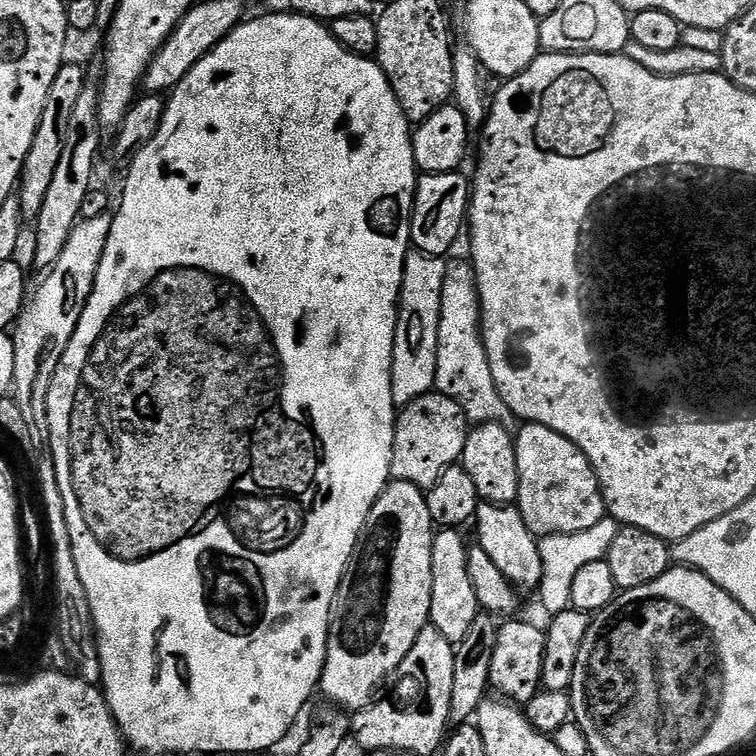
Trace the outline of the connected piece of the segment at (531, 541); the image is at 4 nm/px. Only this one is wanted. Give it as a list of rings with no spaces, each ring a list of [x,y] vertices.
[[[482,502],[476,508],[475,528],[478,534],[477,545],[485,550],[490,560],[494,562],[494,566],[502,571],[510,584],[520,590],[523,588],[539,589],[544,569],[540,545],[537,537],[533,536],[526,526],[519,507]]]

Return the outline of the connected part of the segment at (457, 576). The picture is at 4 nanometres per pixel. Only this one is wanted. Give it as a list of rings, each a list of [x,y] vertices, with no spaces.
[[[441,529],[435,533],[431,548],[431,604],[429,621],[448,641],[459,643],[466,636],[474,618],[480,614],[477,595],[470,581],[468,544],[459,529]]]

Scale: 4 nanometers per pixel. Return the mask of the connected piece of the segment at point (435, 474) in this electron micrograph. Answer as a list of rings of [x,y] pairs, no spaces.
[[[435,390],[427,392],[422,398],[414,398],[414,402],[405,404],[399,409],[396,418],[391,479],[410,482],[421,490],[432,488],[434,482],[442,478],[443,472],[463,457],[469,431],[470,421],[466,418],[462,406],[454,402],[454,398],[446,398],[441,392]]]

